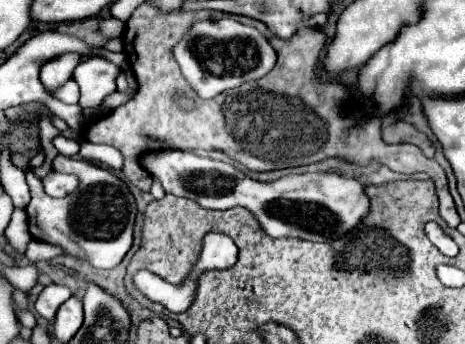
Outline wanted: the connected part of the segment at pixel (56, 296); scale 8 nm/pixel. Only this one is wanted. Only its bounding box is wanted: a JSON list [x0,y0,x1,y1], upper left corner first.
[34,285,72,323]

